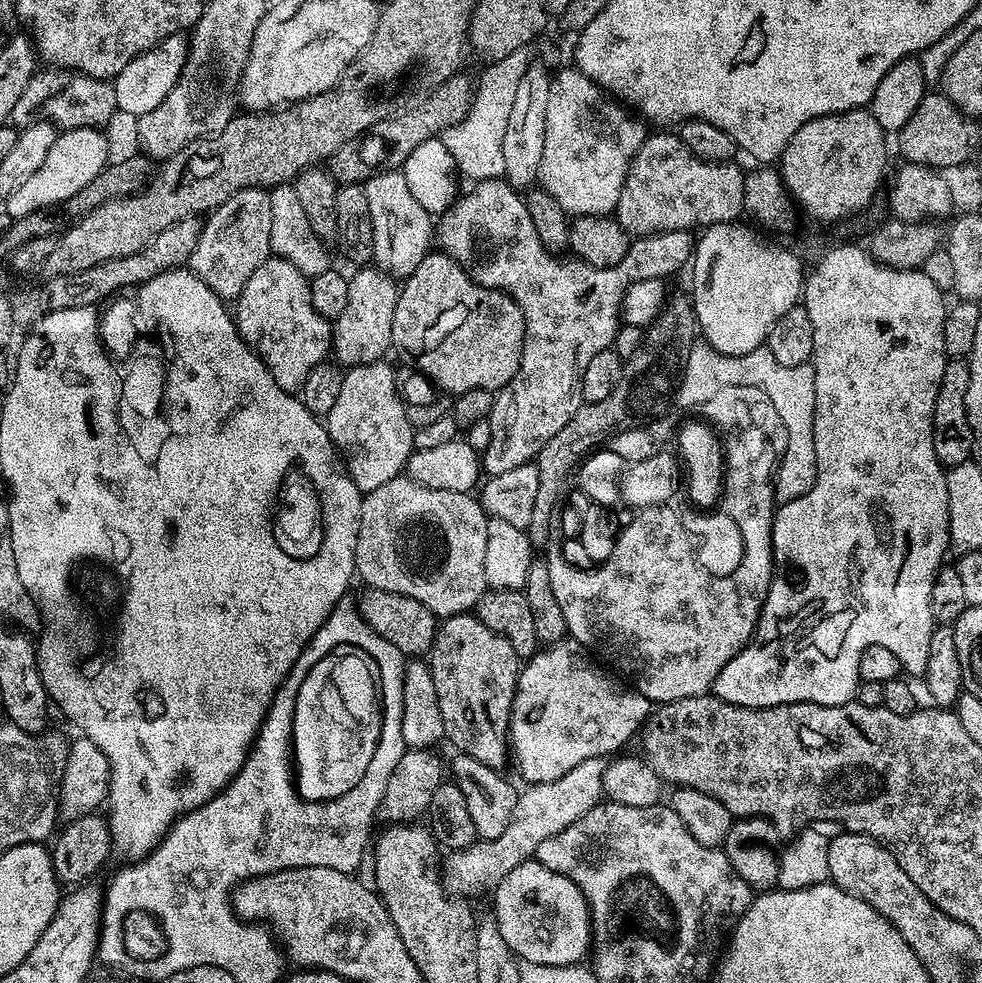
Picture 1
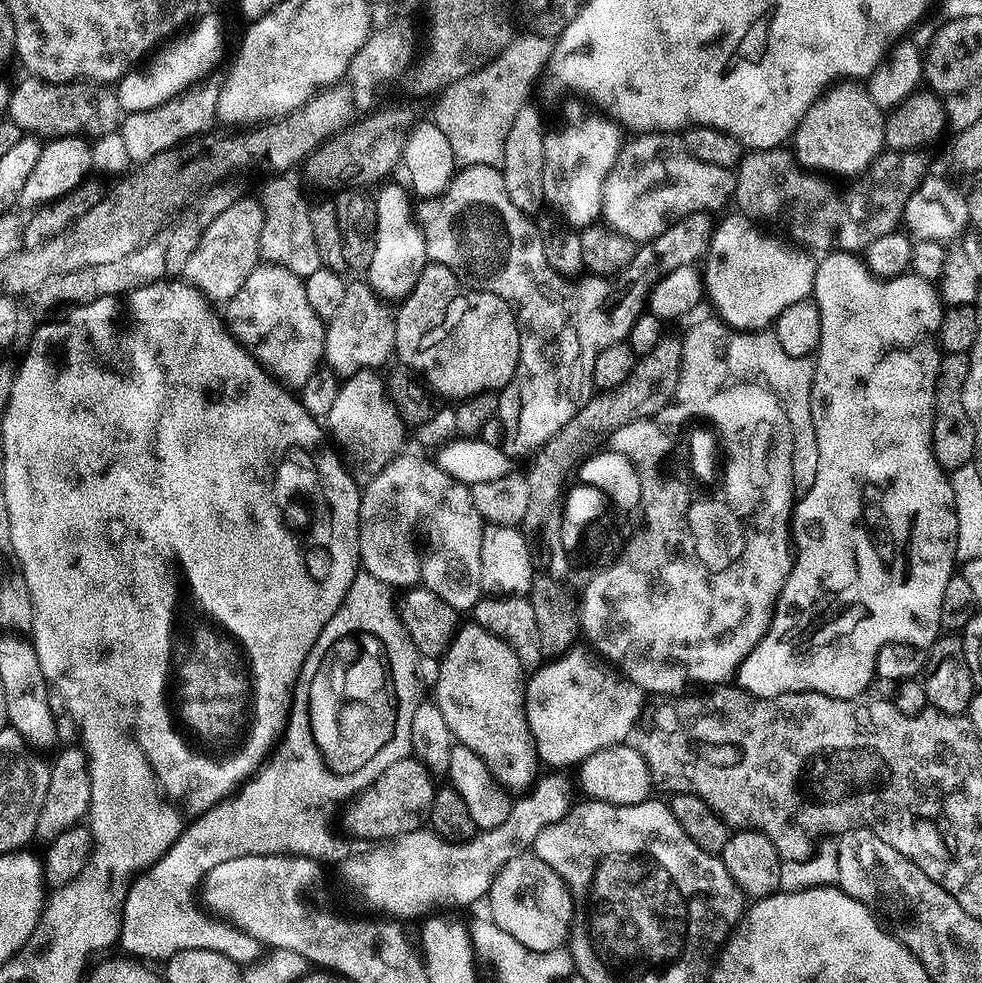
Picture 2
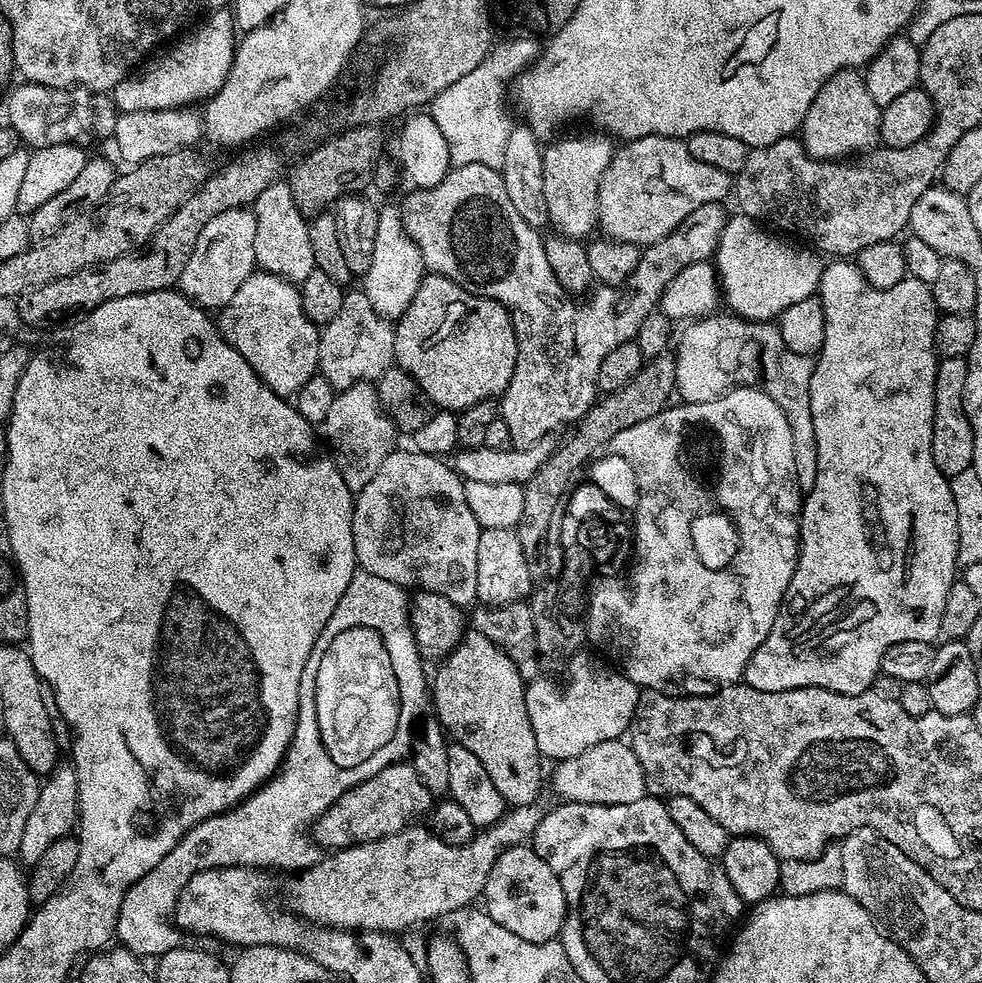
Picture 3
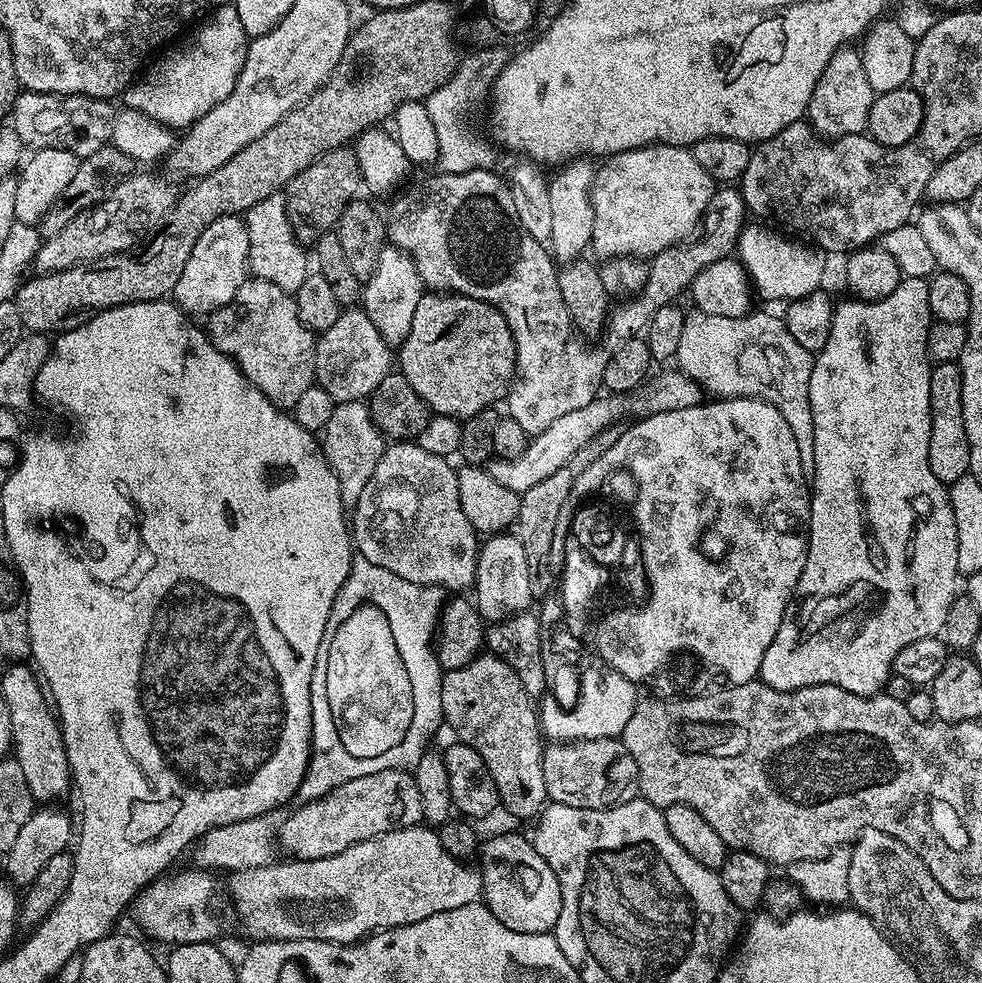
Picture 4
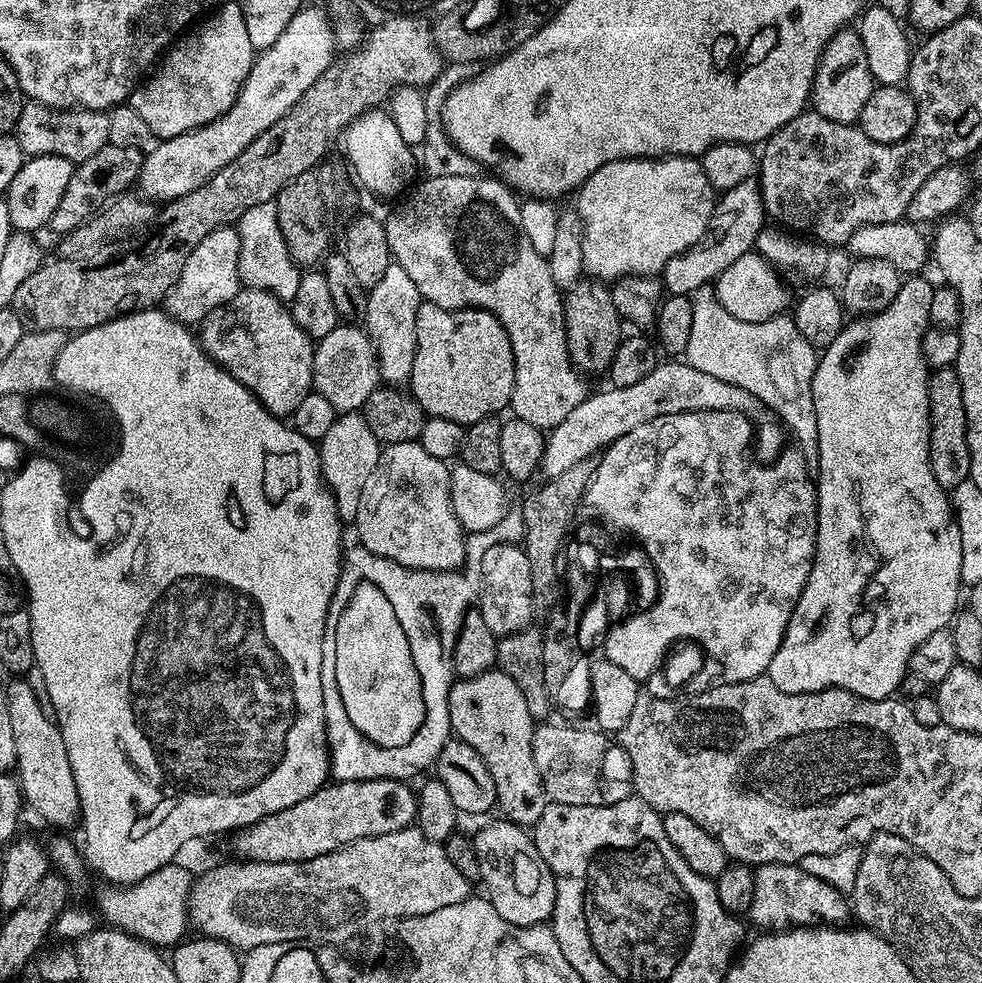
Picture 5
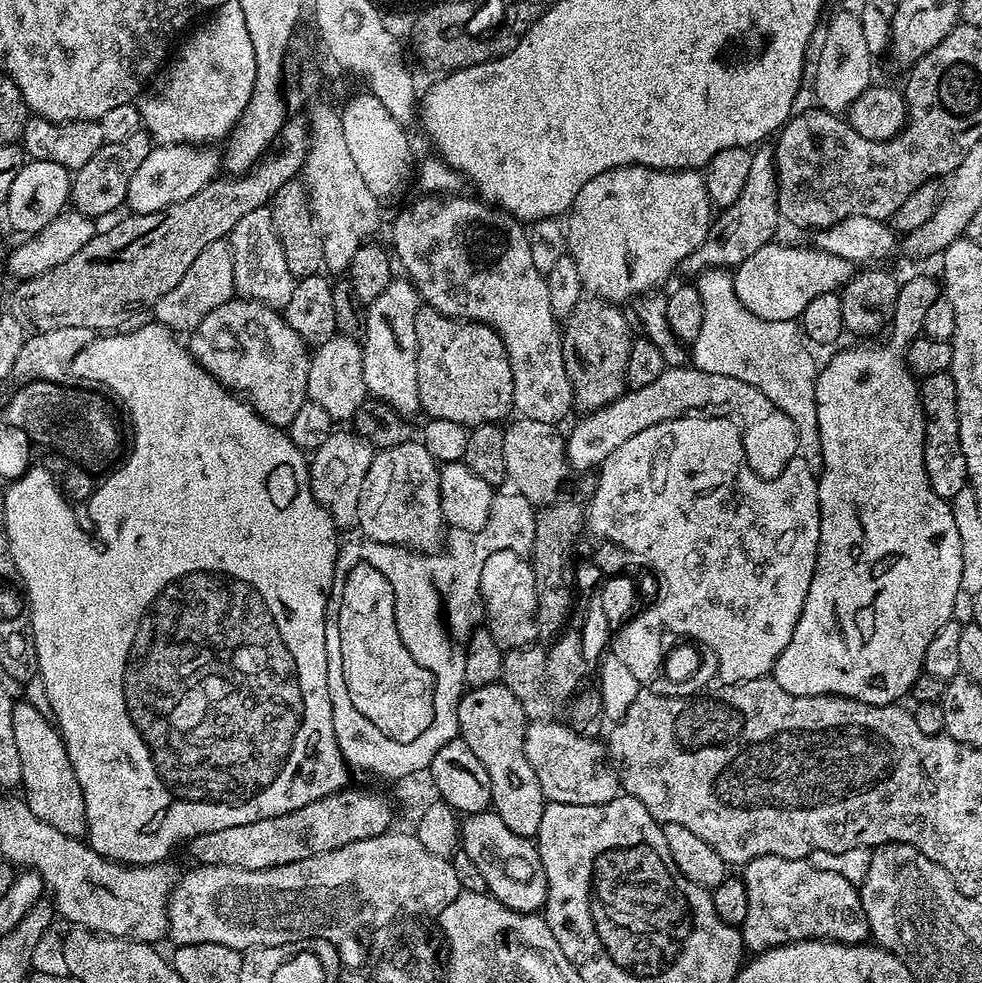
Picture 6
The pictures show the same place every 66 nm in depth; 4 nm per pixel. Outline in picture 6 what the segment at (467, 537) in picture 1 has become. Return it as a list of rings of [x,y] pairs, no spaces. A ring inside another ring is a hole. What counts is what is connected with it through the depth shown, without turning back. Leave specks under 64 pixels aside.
[[[409,442],[402,446],[381,448],[373,455],[362,494],[358,498],[359,531],[367,539],[383,544],[397,544],[430,554],[441,547],[440,535],[446,532],[440,497],[440,468],[426,446]]]

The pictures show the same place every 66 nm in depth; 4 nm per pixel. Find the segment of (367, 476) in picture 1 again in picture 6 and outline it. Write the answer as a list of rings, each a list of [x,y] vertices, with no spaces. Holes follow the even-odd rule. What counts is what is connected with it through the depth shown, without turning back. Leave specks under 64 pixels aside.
[[[334,430],[318,450],[311,453],[308,477],[312,493],[317,502],[330,514],[337,529],[357,527],[358,498],[362,494],[362,482],[366,482],[366,470],[374,455],[371,444],[367,444],[351,430]]]

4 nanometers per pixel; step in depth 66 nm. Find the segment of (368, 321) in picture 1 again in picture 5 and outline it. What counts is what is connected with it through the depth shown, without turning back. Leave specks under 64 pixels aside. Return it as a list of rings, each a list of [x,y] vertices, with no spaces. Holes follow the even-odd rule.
[[[352,322],[337,323],[330,334],[326,334],[320,340],[315,341],[314,362],[312,363],[312,386],[315,392],[322,394],[322,398],[330,401],[337,413],[355,412],[363,409],[366,398],[370,398],[372,391],[381,383],[380,367],[376,365],[376,351],[372,348],[372,339],[363,327]]]

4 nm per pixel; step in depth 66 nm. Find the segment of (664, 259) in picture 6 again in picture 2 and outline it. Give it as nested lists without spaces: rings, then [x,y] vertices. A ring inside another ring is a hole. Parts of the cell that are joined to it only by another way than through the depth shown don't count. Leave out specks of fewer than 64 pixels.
[[[645,132],[636,134],[620,149],[618,158],[606,178],[606,186],[602,194],[603,223],[613,228],[626,238],[643,242],[652,240],[658,234],[691,212],[707,212],[716,214],[719,208],[724,208],[735,197],[736,178],[731,168],[710,166],[710,162],[698,162],[690,150],[686,150],[683,139],[667,132]]]

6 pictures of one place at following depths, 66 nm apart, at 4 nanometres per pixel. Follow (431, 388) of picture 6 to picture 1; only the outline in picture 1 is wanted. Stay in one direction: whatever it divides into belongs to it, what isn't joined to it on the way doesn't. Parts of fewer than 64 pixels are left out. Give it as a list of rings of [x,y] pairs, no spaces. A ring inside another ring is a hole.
[[[432,250],[418,262],[418,270],[399,285],[392,348],[453,397],[479,388],[495,393],[518,374],[524,349],[524,315],[507,292],[482,286],[457,260]]]

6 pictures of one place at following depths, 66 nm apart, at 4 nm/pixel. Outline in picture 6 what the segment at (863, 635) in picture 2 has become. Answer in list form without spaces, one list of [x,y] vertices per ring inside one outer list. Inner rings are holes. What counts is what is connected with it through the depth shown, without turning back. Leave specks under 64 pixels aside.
[[[912,276],[907,281],[906,279],[900,285],[900,293],[898,294],[898,302],[892,311],[892,319],[890,321],[890,331],[887,333],[888,344],[872,344],[876,342],[856,342],[853,348],[844,348],[837,356],[832,356],[828,360],[828,365],[819,369],[816,378],[816,405],[818,406],[818,434],[822,442],[822,458],[824,459],[824,469],[818,474],[818,498],[820,499],[820,541],[818,542],[818,550],[816,551],[816,565],[814,566],[814,578],[810,578],[810,590],[806,594],[806,602],[802,614],[798,618],[798,626],[794,626],[794,634],[792,640],[786,642],[786,650],[782,650],[782,654],[776,659],[776,665],[772,667],[771,675],[778,682],[778,686],[782,686],[782,690],[786,690],[786,694],[794,694],[795,696],[849,696],[852,700],[858,702],[866,702],[867,704],[895,704],[903,701],[903,696],[907,697],[911,693],[915,680],[921,672],[924,671],[924,658],[926,656],[926,646],[930,646],[930,638],[934,638],[934,634],[938,634],[938,630],[942,630],[942,626],[946,626],[948,620],[953,619],[956,608],[956,595],[961,595],[962,589],[962,538],[958,538],[958,526],[954,522],[954,514],[949,501],[938,498],[938,494],[934,494],[934,490],[930,486],[930,478],[926,478],[926,466],[924,465],[924,411],[920,405],[920,386],[917,377],[914,375],[911,368],[908,367],[908,362],[905,356],[905,349],[909,343],[921,335],[926,322],[926,310],[930,310],[930,305],[935,300],[941,299],[942,288],[939,283],[936,284],[928,276]]]

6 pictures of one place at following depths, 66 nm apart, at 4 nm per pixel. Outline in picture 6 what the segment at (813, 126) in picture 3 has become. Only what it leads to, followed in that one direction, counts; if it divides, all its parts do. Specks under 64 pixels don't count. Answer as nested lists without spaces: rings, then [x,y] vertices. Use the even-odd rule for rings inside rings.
[[[836,12],[823,25],[824,41],[820,44],[820,53],[816,56],[816,100],[819,107],[837,114],[847,113],[848,107],[862,94],[862,90],[873,87],[872,60],[874,53],[866,46],[866,37],[862,31],[859,15],[848,12]]]

